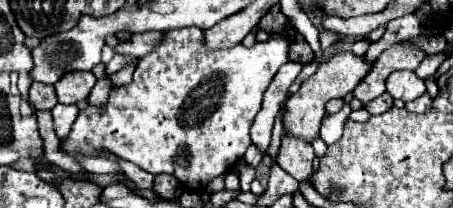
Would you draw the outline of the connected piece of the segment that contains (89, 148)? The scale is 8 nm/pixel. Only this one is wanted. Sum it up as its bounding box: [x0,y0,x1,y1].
[60,26,290,192]

